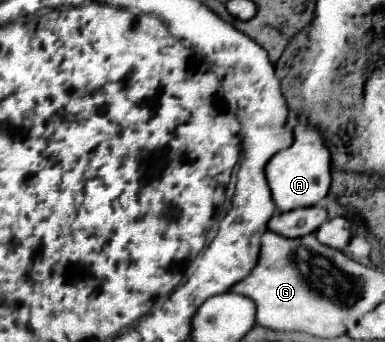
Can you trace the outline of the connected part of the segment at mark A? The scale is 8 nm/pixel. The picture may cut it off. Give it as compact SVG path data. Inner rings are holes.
M290 114L288 124L292 130L292 144L280 152L276 152L270 158L270 164L266 166L266 178L268 186L272 190L272 198L280 212L314 206L318 204L330 188L332 182L332 166L330 166L330 150L324 144L324 136L316 126L310 126L304 116Z

